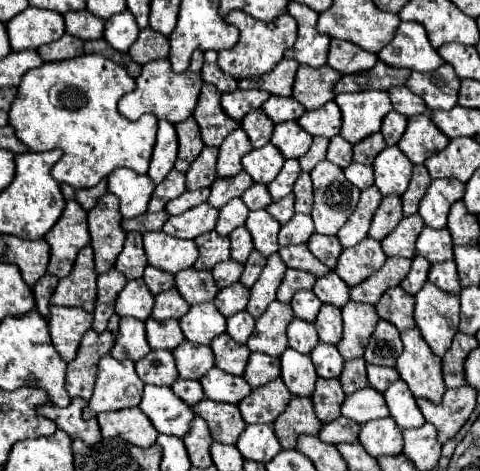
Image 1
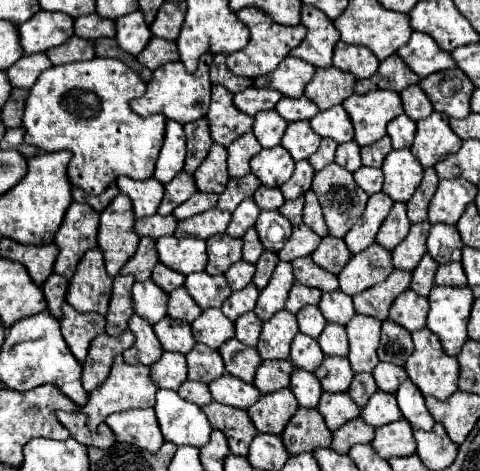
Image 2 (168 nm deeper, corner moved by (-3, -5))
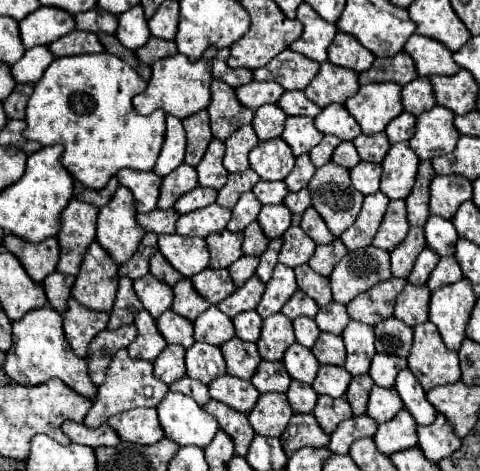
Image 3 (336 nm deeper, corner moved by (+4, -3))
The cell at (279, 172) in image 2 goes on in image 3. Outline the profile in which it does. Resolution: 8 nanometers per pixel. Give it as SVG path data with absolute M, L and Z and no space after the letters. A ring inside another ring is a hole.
M282 138L260 142L250 152L250 168L262 180L284 180L292 172L294 160L292 148Z

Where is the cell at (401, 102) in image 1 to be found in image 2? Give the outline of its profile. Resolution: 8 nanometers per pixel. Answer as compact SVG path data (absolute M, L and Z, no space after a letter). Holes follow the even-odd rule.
M417 84L411 86L411 88L405 88L401 92L401 100L403 100L405 114L411 116L411 120L415 120L415 122L421 120L421 118L427 118L433 112L429 98L423 94L423 90Z

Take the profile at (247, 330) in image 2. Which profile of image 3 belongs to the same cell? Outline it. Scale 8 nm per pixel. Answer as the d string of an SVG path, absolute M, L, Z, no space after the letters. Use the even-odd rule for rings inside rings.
M248 310L244 314L238 314L234 318L234 328L236 336L240 336L246 342L256 342L260 338L260 328L262 328L262 318L256 310Z

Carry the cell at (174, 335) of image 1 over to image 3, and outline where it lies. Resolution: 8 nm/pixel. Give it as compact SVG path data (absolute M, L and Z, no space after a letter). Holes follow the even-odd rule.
M168 310L158 318L158 330L168 344L180 344L190 348L194 344L194 324L180 314Z

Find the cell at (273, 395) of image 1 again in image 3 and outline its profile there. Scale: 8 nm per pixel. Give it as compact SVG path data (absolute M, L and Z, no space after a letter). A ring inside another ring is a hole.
M262 394L248 418L256 434L278 438L286 430L292 414L286 394Z

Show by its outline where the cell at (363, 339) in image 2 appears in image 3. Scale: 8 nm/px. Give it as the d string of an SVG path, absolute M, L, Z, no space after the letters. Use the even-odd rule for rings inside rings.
M352 320L350 326L344 330L342 338L344 338L344 344L346 344L346 364L344 364L344 368L352 376L366 374L368 368L370 368L370 362L376 354L376 350L374 350L374 328Z

